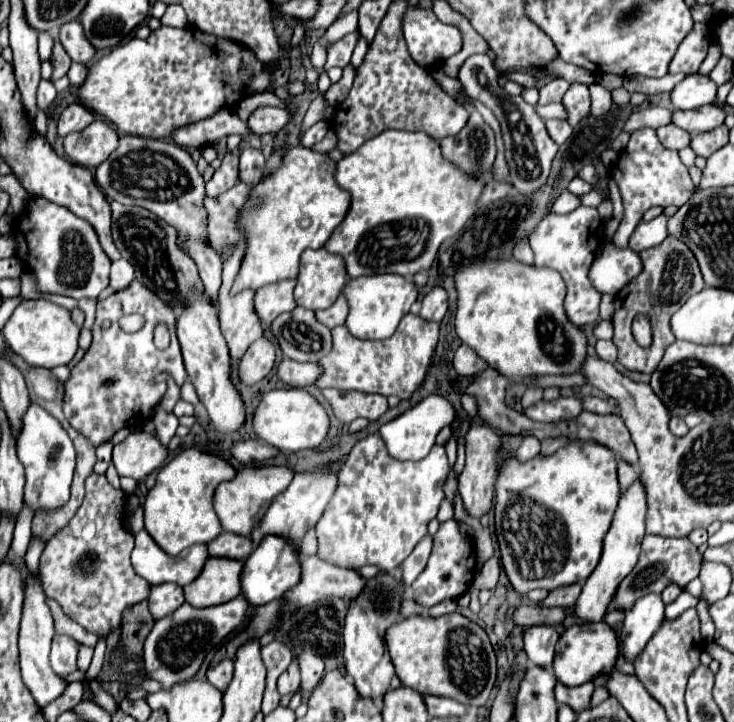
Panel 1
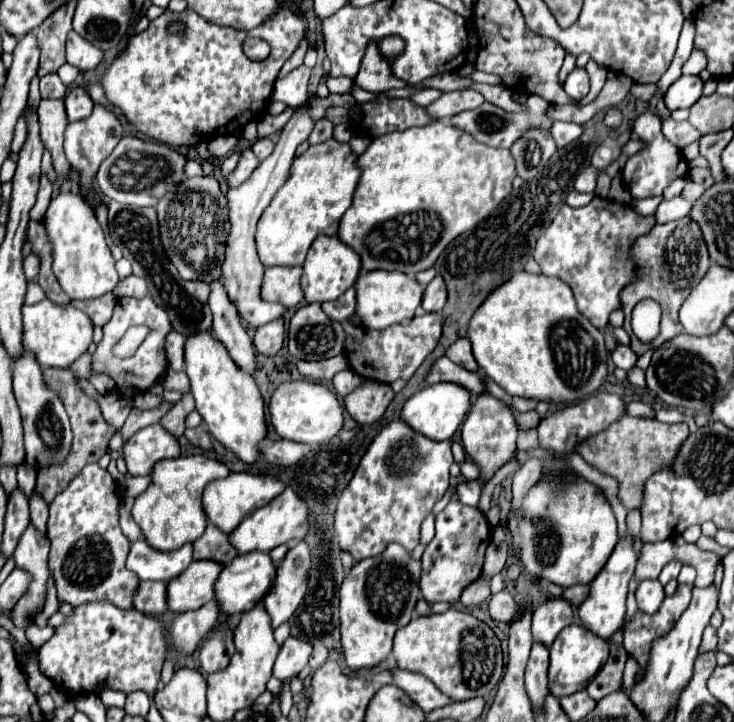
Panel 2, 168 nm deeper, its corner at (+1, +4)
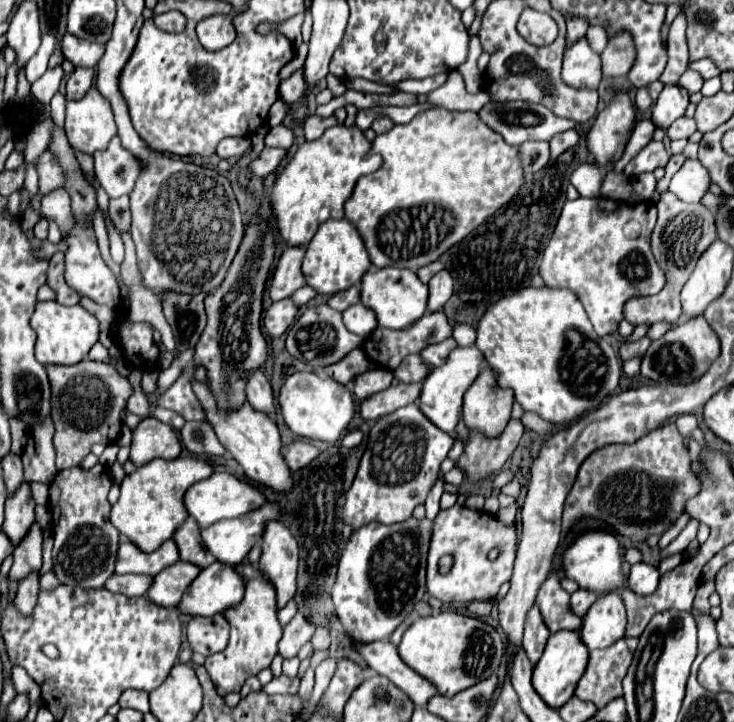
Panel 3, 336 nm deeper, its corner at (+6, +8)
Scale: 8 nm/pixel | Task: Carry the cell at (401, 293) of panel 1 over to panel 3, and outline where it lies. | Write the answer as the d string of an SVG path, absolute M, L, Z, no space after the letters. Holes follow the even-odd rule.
M383 267L377 271L367 271L361 279L361 303L375 311L377 323L381 327L403 329L427 313L427 285L421 283L409 269Z

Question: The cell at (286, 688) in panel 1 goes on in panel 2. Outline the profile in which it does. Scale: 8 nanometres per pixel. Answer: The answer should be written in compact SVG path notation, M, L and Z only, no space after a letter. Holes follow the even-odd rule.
M292 635L284 641L276 663L274 663L274 677L276 679L290 679L292 675L300 673L302 667L308 663L312 653L312 645L302 641L302 639L294 639Z

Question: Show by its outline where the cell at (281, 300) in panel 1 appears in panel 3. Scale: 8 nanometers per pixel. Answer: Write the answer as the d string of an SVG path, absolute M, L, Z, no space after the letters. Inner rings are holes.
M287 247L281 253L277 269L267 287L271 301L281 301L305 285L305 277L301 273L303 253L305 251L301 247Z

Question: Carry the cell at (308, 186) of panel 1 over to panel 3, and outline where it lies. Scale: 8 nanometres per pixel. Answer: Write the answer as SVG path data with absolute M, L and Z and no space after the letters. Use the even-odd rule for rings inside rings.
M335 125L319 139L299 145L293 159L279 171L269 195L271 219L281 241L293 247L307 247L319 223L327 219L343 219L343 205L349 199L355 181L361 175L373 173L381 163L381 157L371 153L371 143L355 125Z

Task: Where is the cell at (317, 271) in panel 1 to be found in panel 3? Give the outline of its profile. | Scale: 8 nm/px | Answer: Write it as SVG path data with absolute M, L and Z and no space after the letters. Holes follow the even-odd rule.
M347 219L323 223L319 231L313 235L311 243L307 245L305 259L303 259L303 275L307 279L307 285L313 287L317 293L325 293L325 295L345 291L351 285L359 283L363 273L369 267L371 267L371 261L365 251L365 245L357 229L351 223L347 223Z

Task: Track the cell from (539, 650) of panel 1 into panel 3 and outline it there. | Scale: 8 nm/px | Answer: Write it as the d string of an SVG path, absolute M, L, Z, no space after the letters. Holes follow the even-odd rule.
M549 575L545 579L545 583L537 595L537 607L539 607L543 621L551 633L557 633L561 629L579 631L581 617L571 613L569 593L559 585L557 575Z

